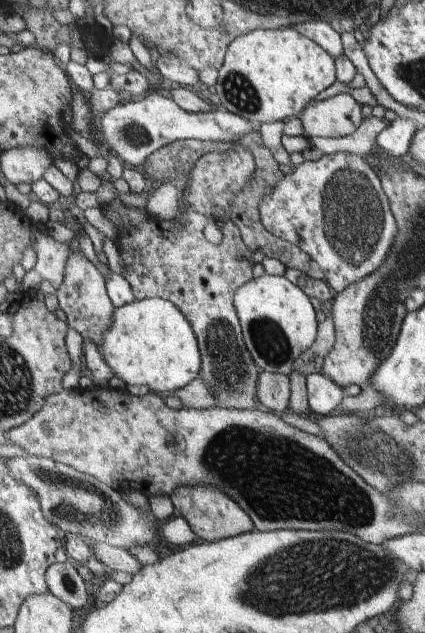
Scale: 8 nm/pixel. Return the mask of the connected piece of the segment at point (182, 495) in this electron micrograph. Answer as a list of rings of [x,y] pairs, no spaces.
[[[180,485],[171,499],[183,519],[189,523],[191,530],[203,541],[228,539],[256,529],[251,517],[239,503],[233,501],[223,489],[215,485]]]

